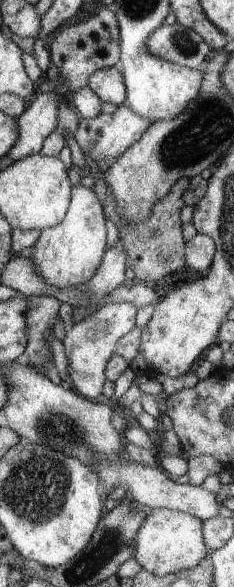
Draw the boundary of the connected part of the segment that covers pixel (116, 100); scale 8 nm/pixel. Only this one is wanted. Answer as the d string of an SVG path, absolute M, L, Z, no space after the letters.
M115 66L103 68L89 77L89 89L101 99L117 106L126 103L126 85L123 76Z

